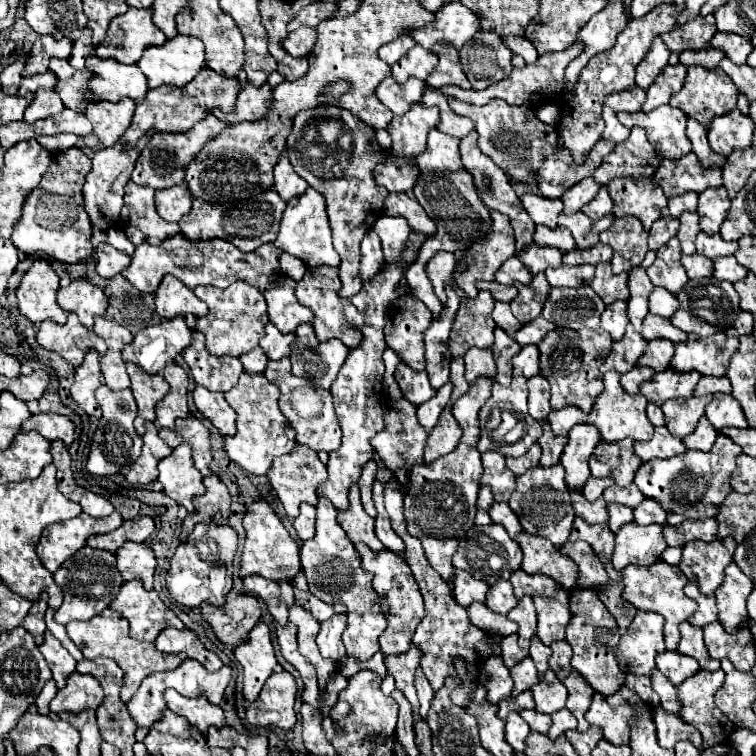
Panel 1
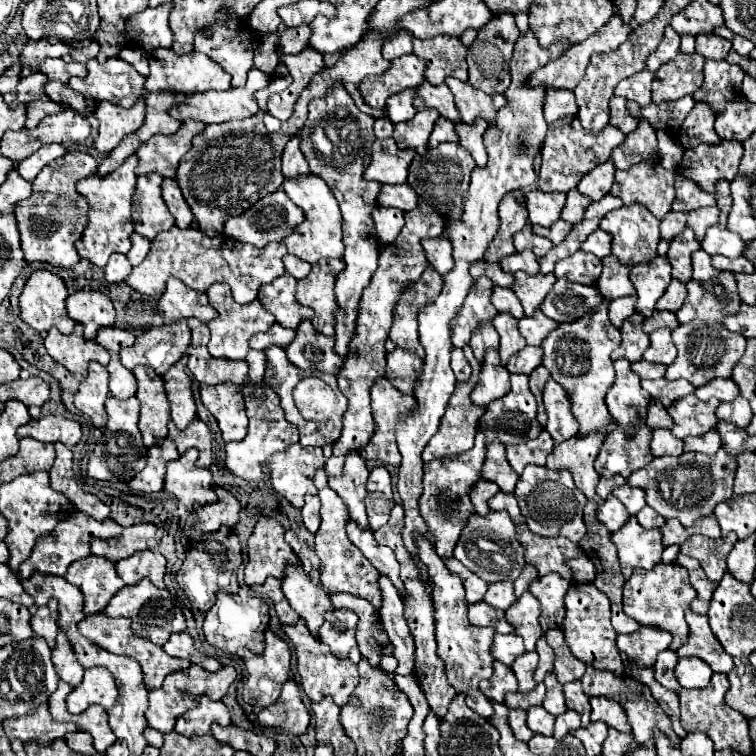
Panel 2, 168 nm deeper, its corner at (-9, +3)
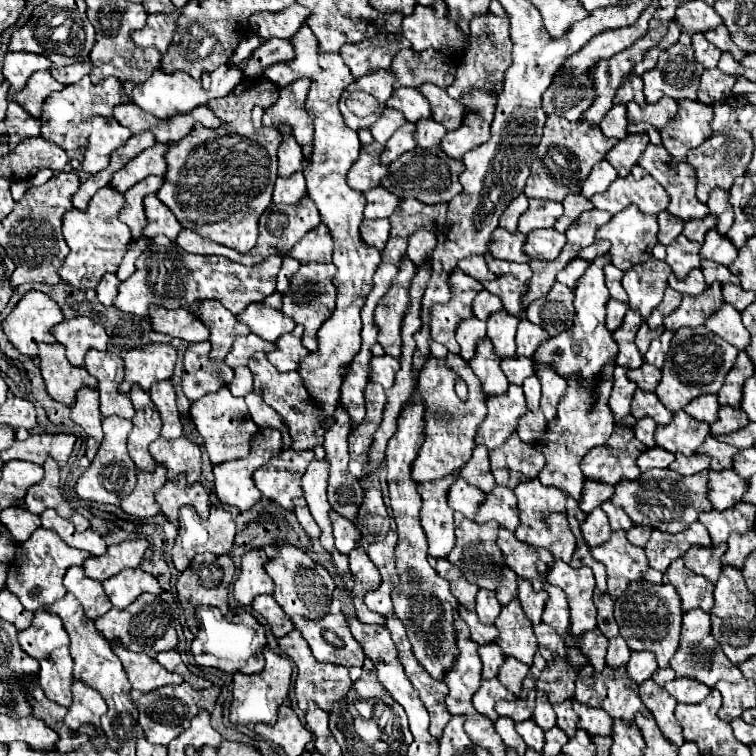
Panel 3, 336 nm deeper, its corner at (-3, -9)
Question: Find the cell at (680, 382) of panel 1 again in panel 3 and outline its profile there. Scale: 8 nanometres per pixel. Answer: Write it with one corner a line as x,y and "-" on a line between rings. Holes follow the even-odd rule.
640,388
634,392
632,416
634,418
652,416
656,420
656,424
668,424
674,418
674,414
668,408
664,408
664,404
658,400
658,396
654,392
646,392

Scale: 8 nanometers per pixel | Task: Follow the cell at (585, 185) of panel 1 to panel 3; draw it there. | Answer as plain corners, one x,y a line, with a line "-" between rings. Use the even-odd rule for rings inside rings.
602,160
600,164
596,164
596,166
592,168
590,176
584,180
580,194
586,196
586,198
592,198
592,196
598,194
598,192
606,192
606,188
608,188
616,178
618,178
618,174
616,174
614,166
608,164
606,160

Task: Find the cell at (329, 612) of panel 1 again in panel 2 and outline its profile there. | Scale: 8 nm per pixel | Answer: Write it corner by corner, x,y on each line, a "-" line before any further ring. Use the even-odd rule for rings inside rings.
332,594
330,596
334,608
350,608
356,612
359,622
356,630
356,640
360,653
364,658
374,664
374,668
380,666
382,656
392,654
392,644
388,644
388,634
380,624
380,616
376,608
358,596
352,594

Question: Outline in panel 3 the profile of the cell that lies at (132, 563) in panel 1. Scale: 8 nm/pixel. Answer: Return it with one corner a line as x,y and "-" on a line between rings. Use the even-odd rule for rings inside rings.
136,568
136,570
122,570
120,574
108,578
102,582
104,584
104,590
110,598
110,602
116,606
116,608
126,608
128,604
132,604
140,594
144,592
150,592
150,594
162,594
162,588
158,584
158,580

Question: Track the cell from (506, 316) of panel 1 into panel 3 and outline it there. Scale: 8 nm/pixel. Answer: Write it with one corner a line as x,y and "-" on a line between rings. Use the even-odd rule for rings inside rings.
482,290
482,292
474,298
474,316
476,316
478,320
488,320
490,314
500,312
500,310
504,310
504,308
502,308
502,302
498,300
498,296
494,296
494,294
486,292
486,290

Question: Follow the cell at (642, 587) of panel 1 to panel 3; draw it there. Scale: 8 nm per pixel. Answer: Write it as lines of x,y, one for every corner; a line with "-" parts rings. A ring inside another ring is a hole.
646,580
634,582
614,604
614,618
620,626
620,636
626,640
630,650
650,650
656,654
658,666
666,668
674,652
678,650
682,604
678,592
670,584
650,584

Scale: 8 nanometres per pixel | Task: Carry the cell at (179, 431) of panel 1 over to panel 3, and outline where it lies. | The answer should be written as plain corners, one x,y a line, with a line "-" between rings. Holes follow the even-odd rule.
182,436
178,440
154,440
150,444
150,454
158,464
166,464
168,478
174,480
178,474
186,474
186,482
194,484
200,478
200,446
190,438

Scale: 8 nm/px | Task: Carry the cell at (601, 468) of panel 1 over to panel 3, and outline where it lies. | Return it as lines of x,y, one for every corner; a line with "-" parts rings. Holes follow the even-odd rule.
616,426
606,444
592,448
582,458
582,472
588,480
612,486
620,480
636,480
640,476
636,458
644,448
646,446
634,436
632,428

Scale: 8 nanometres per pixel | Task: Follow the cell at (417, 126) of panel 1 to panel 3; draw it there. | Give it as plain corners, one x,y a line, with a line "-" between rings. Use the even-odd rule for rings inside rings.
406,122
402,128
398,128
398,132
394,132
394,136
386,142
386,148
380,156
382,164
390,164
394,160
398,160
398,156
402,156
404,152
412,150
416,146
414,140
414,124

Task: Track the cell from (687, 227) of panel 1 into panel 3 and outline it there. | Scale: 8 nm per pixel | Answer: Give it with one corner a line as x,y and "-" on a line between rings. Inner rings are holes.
708,214
708,216
702,218
702,220
686,220
682,234
684,234
688,240
692,240
692,242
702,244
704,234
706,234
710,228
716,228
716,218
714,218
712,214

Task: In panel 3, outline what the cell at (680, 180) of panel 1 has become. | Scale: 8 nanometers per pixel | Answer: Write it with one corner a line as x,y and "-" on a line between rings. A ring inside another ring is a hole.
720,132
720,134
712,134
712,138
708,138
704,144
700,144
698,148
688,152
688,164
694,168
696,172
696,196
700,202
708,200
710,190
714,188
722,188
728,190
734,182
734,178
742,176
746,172
746,166
752,158
752,138
748,132

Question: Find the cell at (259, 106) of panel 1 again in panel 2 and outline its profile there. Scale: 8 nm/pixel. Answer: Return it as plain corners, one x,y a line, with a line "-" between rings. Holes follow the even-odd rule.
252,68
252,72
248,74
248,82
246,82
244,88
230,88
230,90
224,90
224,92
214,92
214,90
194,92
182,104
172,106
172,110
168,114
172,118
180,120
180,122
184,122
186,118
192,118
192,120
198,120
198,122
204,122
204,124
226,122
226,120
242,120
242,118
254,116
258,112
258,104
254,100
254,92
260,90
260,88
264,88
266,84
268,84
268,74

